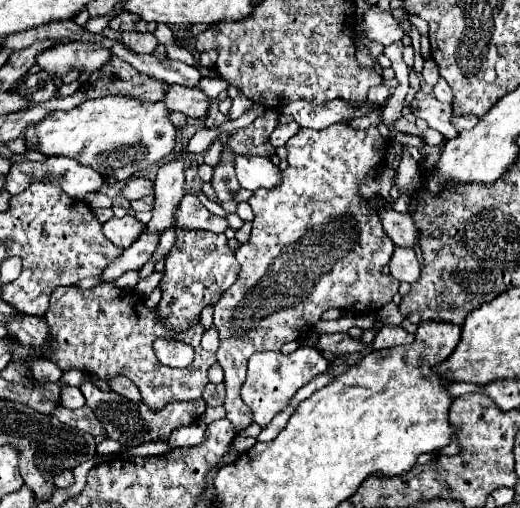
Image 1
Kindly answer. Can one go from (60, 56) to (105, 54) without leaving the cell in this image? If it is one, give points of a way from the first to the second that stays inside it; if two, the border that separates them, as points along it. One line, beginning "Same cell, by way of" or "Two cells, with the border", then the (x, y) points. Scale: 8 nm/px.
Same cell, by way of (91, 60)

